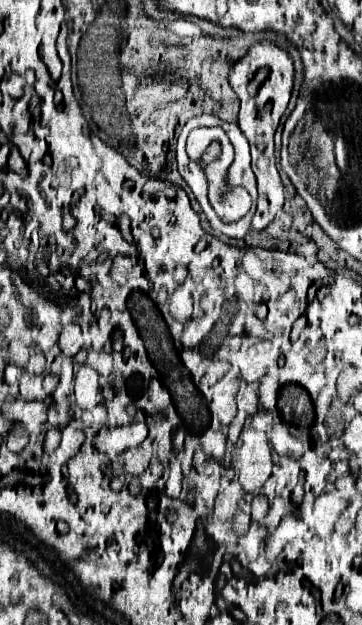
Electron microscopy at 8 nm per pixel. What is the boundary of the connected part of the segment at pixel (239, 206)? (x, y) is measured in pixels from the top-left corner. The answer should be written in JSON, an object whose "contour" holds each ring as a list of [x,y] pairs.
{"contour":[[[221,128],[215,130],[215,140],[221,144],[221,152],[211,162],[213,188],[209,188],[209,200],[221,220],[239,220],[249,210],[251,198],[245,188],[227,184],[227,170],[233,162],[233,146]]]}

